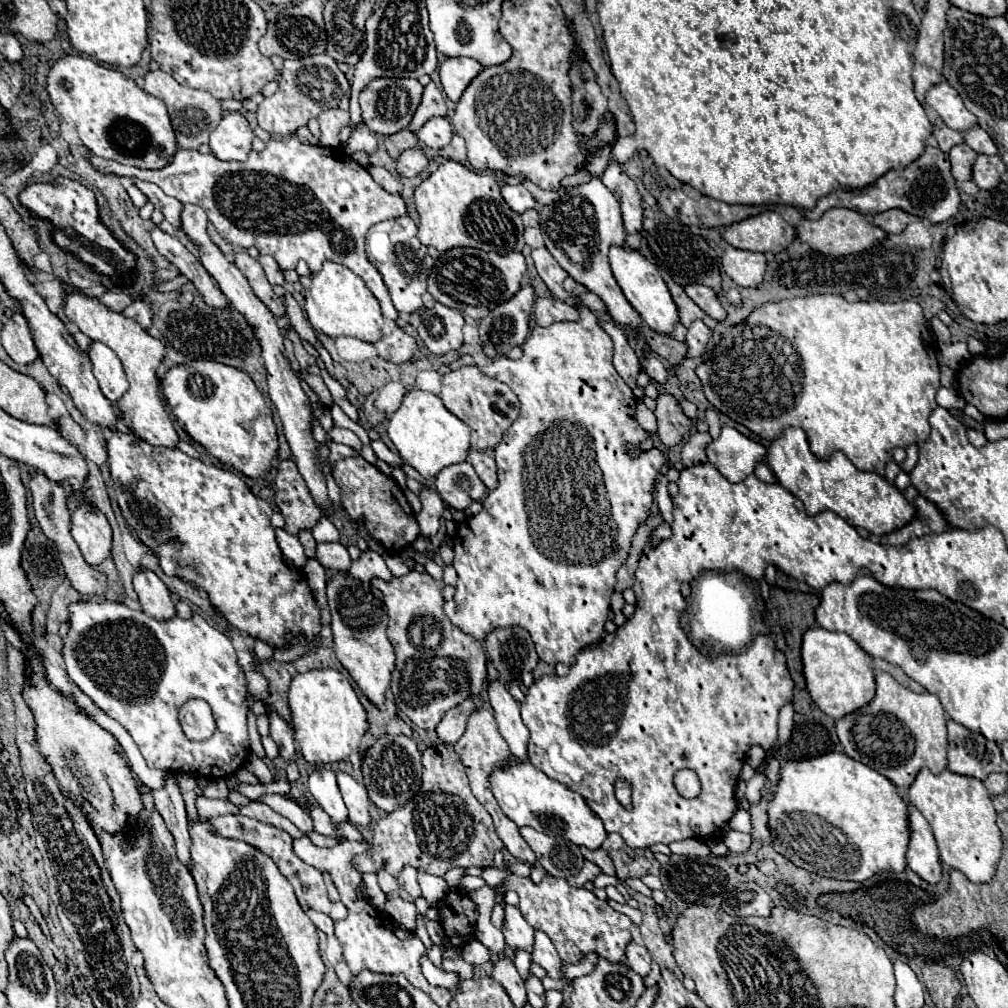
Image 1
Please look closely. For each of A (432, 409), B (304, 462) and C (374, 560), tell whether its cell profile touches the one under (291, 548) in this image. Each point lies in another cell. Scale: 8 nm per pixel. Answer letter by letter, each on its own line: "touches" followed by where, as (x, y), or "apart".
A: apart
B: apart
C: apart

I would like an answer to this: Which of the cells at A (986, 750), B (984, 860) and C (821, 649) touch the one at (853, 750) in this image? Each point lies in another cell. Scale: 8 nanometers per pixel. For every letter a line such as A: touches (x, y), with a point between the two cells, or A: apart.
A: touches (947, 743)
B: touches (920, 770)
C: touches (866, 704)

